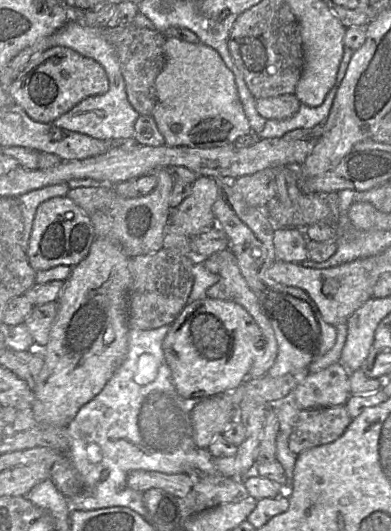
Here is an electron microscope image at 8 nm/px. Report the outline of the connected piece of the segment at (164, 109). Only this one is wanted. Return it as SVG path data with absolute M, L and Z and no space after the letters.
M167 37L164 53L165 64L155 80L156 104L151 116L164 137L165 145L196 148L222 147L233 145L236 139L251 131L239 99L234 74L215 49L201 42L190 43Z

